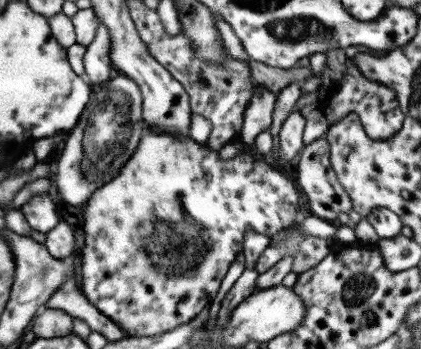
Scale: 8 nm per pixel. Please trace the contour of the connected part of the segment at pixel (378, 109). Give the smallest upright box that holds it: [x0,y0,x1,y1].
[320,57,405,140]

